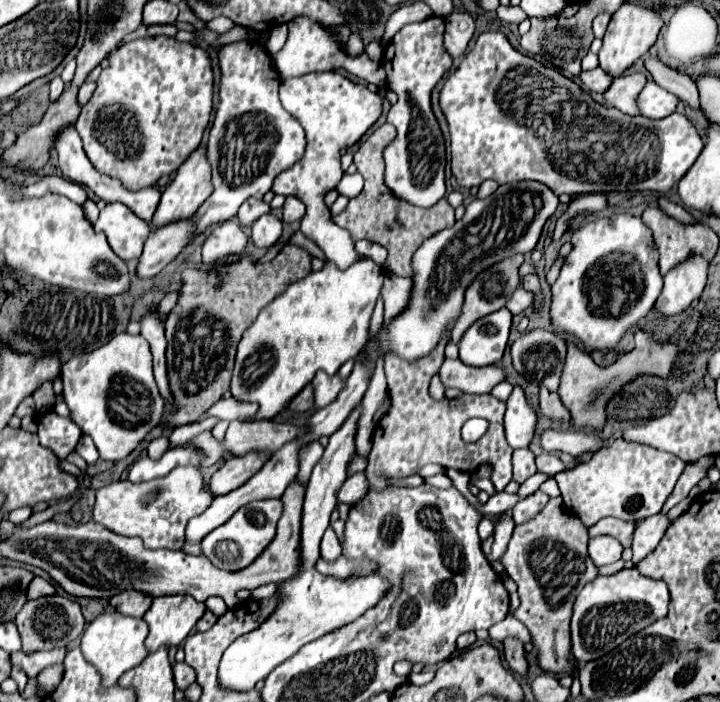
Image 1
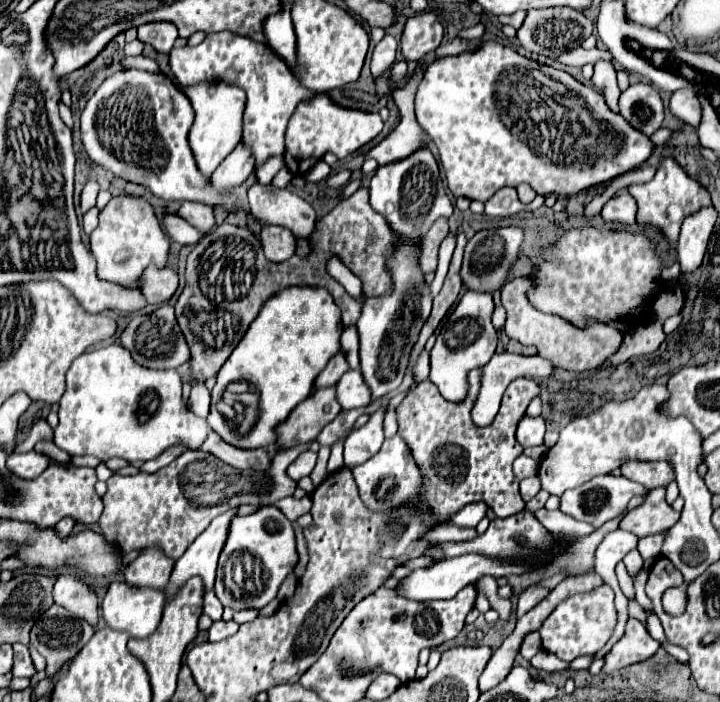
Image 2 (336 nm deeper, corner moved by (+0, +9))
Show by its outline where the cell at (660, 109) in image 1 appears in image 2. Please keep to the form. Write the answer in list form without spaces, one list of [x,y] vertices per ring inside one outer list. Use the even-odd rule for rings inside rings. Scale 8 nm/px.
[[[676,90],[670,98],[670,112],[678,116],[682,122],[698,128],[702,120],[702,106],[698,94],[694,90]]]

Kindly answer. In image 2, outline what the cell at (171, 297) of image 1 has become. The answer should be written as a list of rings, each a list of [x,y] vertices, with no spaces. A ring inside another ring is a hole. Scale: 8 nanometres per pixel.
[[[162,304],[158,310],[154,310],[148,316],[134,316],[126,330],[120,334],[120,344],[130,350],[134,362],[146,368],[154,370],[168,370],[168,368],[178,368],[184,362],[190,360],[190,348],[178,328],[174,308],[170,304]]]

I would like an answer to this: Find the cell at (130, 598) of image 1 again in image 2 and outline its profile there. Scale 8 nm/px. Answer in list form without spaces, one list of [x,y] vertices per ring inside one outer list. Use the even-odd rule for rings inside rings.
[[[144,548],[140,552],[140,556],[128,564],[128,568],[124,570],[124,576],[128,580],[128,584],[132,586],[152,586],[162,590],[172,574],[174,568],[174,560],[168,558],[160,548]]]

